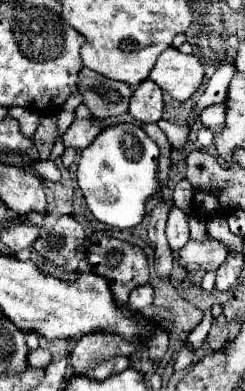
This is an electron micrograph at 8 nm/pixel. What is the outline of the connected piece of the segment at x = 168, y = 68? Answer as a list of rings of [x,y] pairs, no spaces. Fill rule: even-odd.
[[[175,47],[165,49],[157,59],[149,79],[177,101],[187,101],[203,81],[203,65],[195,55],[185,55]]]

